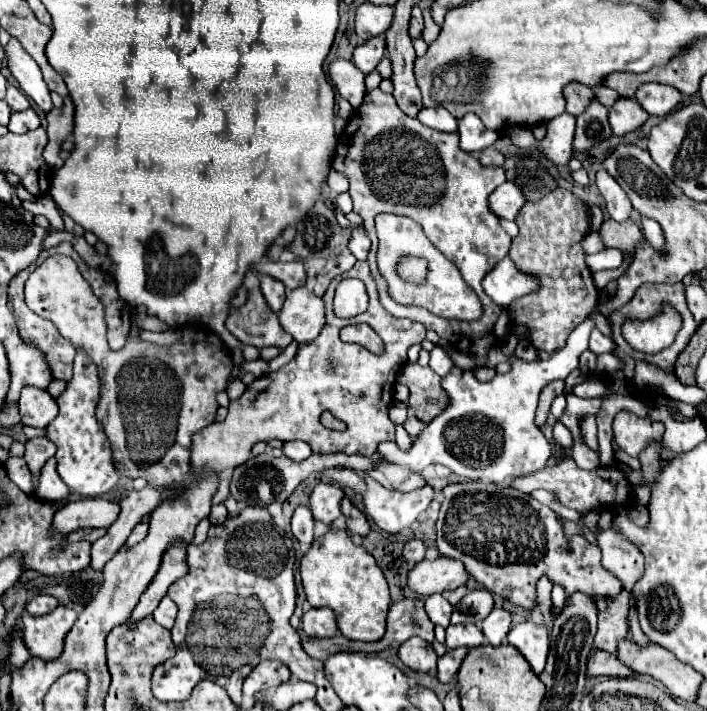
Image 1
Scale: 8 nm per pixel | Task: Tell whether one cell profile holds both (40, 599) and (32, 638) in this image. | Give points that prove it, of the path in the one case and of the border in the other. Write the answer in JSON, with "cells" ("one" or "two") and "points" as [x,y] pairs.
{"cells":"two","points":[[26,611],[31,616],[41,617],[49,615],[49,612],[52,612],[61,604]]}

